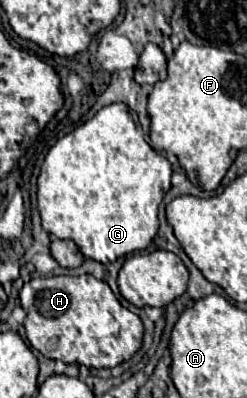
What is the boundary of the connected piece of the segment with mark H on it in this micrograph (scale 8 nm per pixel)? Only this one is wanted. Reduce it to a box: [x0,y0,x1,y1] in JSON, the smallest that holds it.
[21,275,143,367]

